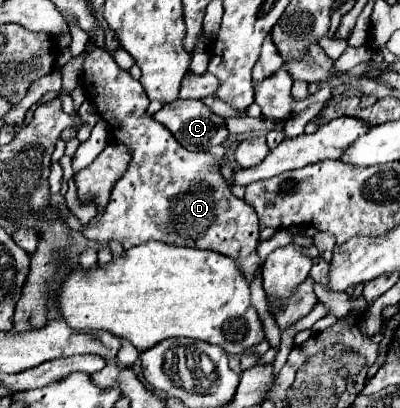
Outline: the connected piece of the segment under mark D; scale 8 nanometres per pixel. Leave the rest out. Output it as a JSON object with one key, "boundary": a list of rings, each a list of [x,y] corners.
{"boundary":[[[91,40],[85,50],[85,92],[95,100],[97,110],[109,124],[113,140],[133,148],[133,160],[115,184],[101,218],[91,220],[81,228],[83,236],[99,244],[117,240],[125,250],[147,240],[215,250],[233,258],[243,278],[251,282],[263,266],[263,260],[257,256],[261,230],[255,210],[231,194],[231,188],[217,170],[215,156],[209,152],[185,150],[163,124],[147,116],[145,110],[151,100],[139,80],[127,70],[121,70],[113,56],[103,48],[97,48]]]}

